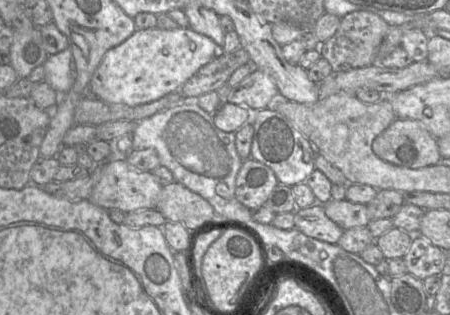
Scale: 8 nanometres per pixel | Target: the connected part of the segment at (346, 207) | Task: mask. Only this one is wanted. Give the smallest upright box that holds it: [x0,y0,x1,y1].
[324,200,371,230]

